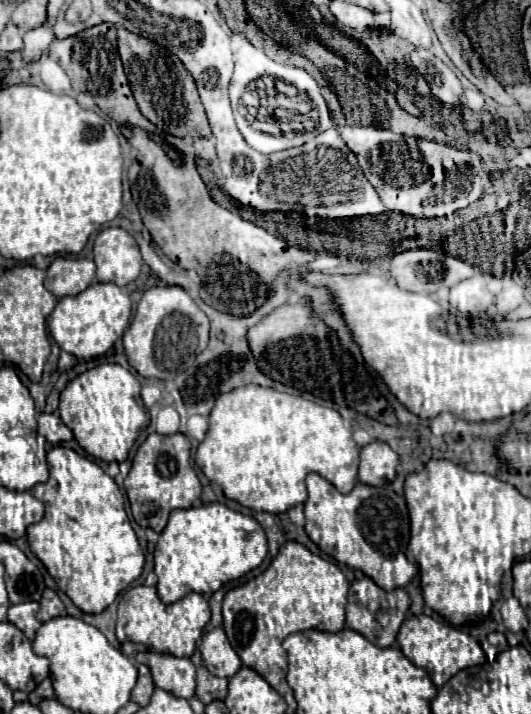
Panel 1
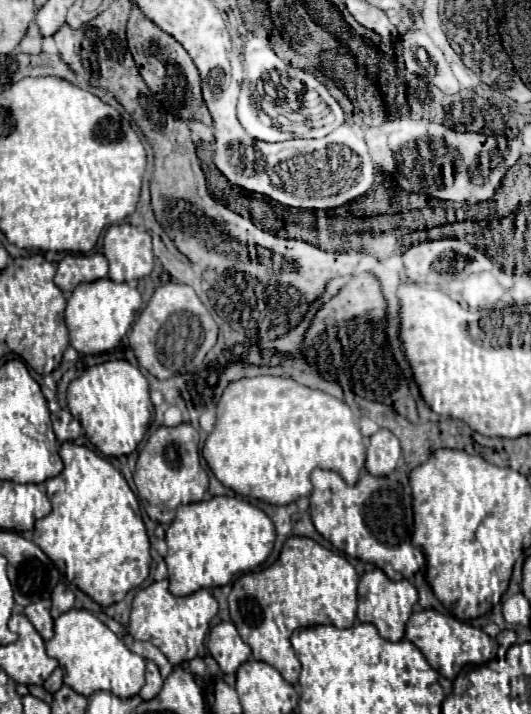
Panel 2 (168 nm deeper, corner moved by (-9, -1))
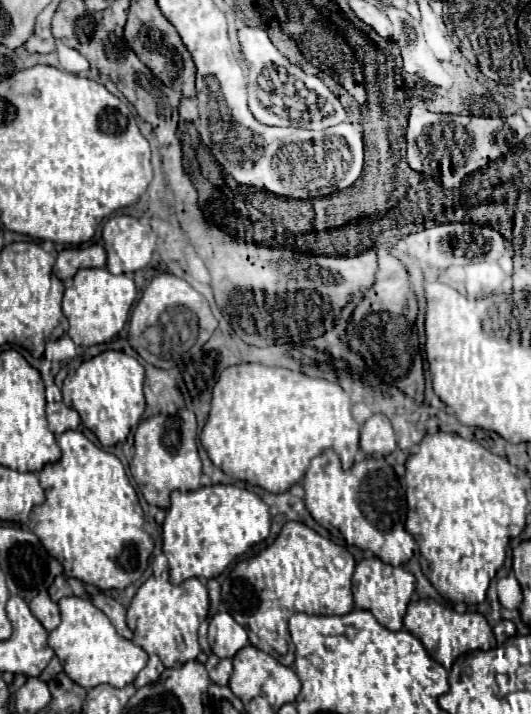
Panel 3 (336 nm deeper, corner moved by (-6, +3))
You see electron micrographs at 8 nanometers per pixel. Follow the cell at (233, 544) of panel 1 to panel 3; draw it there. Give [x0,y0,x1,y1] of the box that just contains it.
[163,484,271,584]

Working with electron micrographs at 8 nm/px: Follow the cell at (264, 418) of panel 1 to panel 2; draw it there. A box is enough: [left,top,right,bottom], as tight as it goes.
[202,376,366,506]

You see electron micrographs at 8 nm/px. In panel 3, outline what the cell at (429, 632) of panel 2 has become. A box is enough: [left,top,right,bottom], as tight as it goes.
[403,598,495,670]

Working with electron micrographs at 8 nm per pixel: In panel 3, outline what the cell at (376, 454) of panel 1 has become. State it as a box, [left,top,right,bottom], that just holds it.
[361,414,397,456]

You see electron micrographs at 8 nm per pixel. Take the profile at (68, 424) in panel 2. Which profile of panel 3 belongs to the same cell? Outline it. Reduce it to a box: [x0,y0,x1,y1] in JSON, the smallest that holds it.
[47,402,81,436]

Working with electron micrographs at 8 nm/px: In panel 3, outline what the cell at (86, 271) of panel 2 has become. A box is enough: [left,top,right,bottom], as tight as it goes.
[53,244,105,282]

